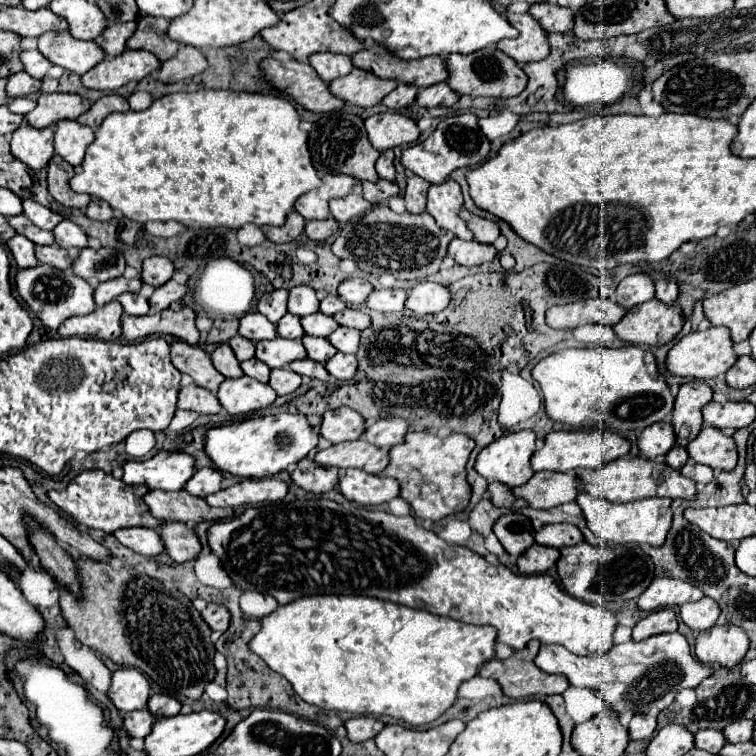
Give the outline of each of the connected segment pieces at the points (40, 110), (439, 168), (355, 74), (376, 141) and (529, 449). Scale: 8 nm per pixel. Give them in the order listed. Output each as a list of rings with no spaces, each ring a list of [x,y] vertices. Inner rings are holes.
[[[41,94],[37,106],[25,114],[25,120],[33,128],[47,128],[63,118],[75,120],[89,108],[89,100],[77,94]]]
[[[471,112],[447,116],[437,124],[437,128],[431,132],[429,138],[423,142],[417,142],[403,150],[401,164],[405,170],[421,176],[429,184],[441,184],[449,178],[449,174],[457,168],[469,168],[479,162],[483,162],[489,154],[489,140],[477,126],[477,116]]]
[[[353,68],[351,74],[331,80],[329,90],[333,96],[341,98],[345,104],[371,108],[379,104],[393,88],[397,88],[397,84],[399,82],[395,80],[379,80],[377,76],[371,76],[371,72]]]
[[[383,112],[369,116],[365,120],[365,130],[367,138],[371,140],[371,146],[379,152],[401,144],[411,144],[419,138],[419,128],[415,120],[397,112]]]
[[[519,430],[511,436],[501,436],[483,448],[477,456],[475,470],[489,482],[497,480],[509,488],[523,486],[531,476],[529,458],[535,452],[535,432]]]

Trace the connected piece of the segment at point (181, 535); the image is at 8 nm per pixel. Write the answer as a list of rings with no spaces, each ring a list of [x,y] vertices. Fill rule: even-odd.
[[[167,522],[161,530],[159,530],[167,554],[175,560],[175,562],[187,562],[193,560],[199,552],[201,552],[201,542],[195,534],[195,530],[189,524],[183,522]]]

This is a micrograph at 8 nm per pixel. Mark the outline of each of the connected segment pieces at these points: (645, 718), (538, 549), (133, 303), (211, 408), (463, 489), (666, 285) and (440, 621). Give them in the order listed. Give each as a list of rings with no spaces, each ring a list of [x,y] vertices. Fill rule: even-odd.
[[[635,714],[629,722],[629,734],[633,740],[645,740],[649,738],[657,728],[657,718],[649,714]]]
[[[533,544],[527,552],[523,552],[517,560],[517,568],[521,574],[541,574],[547,572],[559,560],[557,548],[547,548]]]
[[[121,294],[117,296],[117,302],[123,306],[123,312],[129,316],[145,316],[149,310],[147,298],[143,298],[141,294]]]
[[[191,384],[179,390],[177,408],[193,410],[197,414],[217,414],[221,410],[221,404],[213,392],[201,390],[197,384]]]
[[[409,432],[405,444],[391,448],[391,462],[381,472],[401,484],[401,498],[407,500],[419,518],[441,520],[467,508],[471,486],[467,482],[467,460],[475,442],[465,434],[437,436],[431,432]]]
[[[659,280],[659,282],[655,284],[655,288],[657,288],[657,298],[663,300],[665,304],[673,304],[673,302],[677,300],[677,296],[679,296],[679,286],[677,286],[675,282]]]
[[[319,594],[279,606],[265,616],[249,648],[261,656],[271,670],[285,676],[293,690],[309,704],[353,714],[387,714],[419,726],[439,718],[457,700],[457,688],[473,678],[487,660],[495,658],[495,636],[497,632],[491,626],[469,626],[453,618],[379,598]]]

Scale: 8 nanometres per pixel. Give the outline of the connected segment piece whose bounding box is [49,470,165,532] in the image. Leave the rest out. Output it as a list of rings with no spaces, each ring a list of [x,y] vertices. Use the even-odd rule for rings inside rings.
[[[89,470],[81,472],[65,490],[51,490],[49,498],[63,508],[71,518],[75,518],[79,524],[85,524],[89,528],[97,528],[103,532],[115,532],[121,528],[131,526],[147,526],[147,528],[161,528],[165,522],[151,516],[147,504],[143,502],[143,496],[149,492],[145,486],[127,486],[123,480],[117,480],[111,474],[105,474],[101,470]]]

